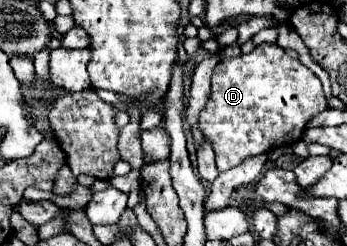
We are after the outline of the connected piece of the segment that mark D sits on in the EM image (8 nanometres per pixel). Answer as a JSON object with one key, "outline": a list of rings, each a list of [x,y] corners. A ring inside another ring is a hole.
{"outline":[[[262,43],[248,55],[226,59],[216,65],[212,75],[212,95],[200,113],[198,125],[214,145],[218,171],[228,171],[240,165],[246,157],[262,155],[284,145],[292,147],[302,139],[302,131],[306,129],[308,121],[324,109],[328,109],[328,101],[324,97],[320,79],[298,59],[288,57],[288,53],[276,43]]]}

